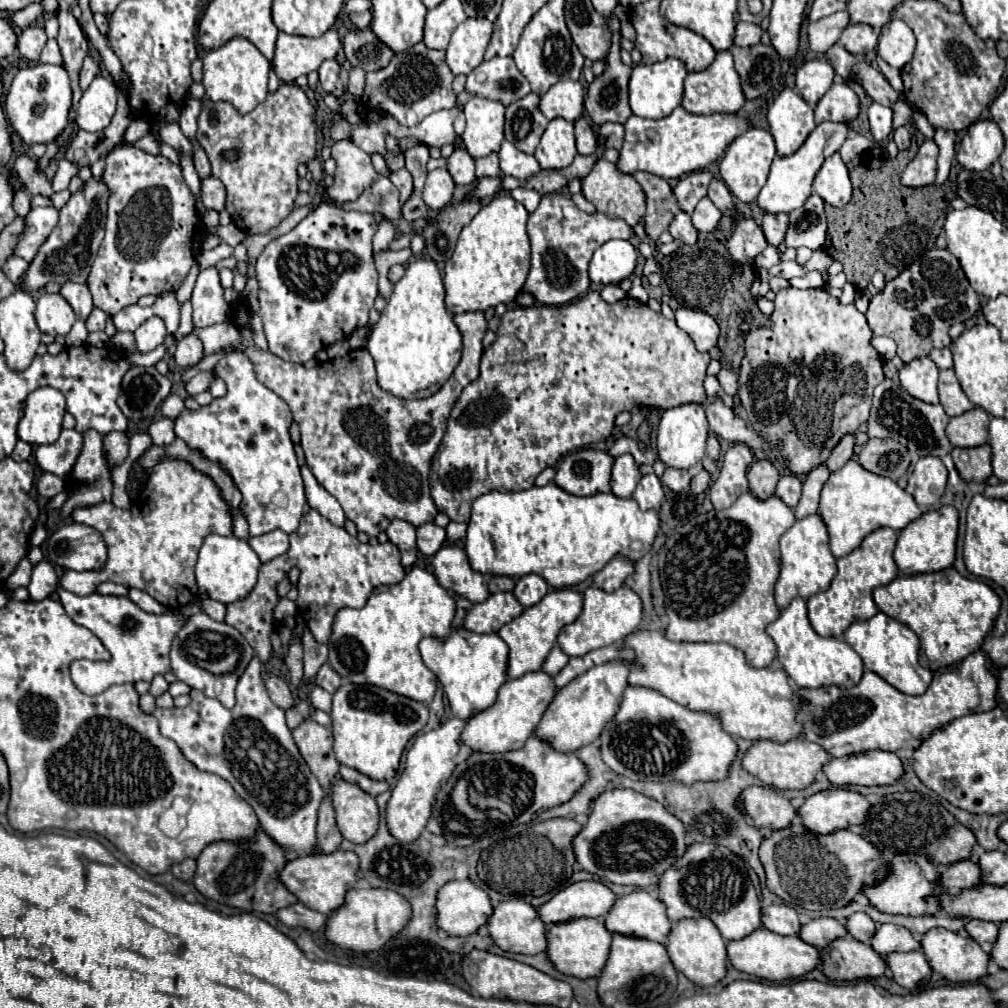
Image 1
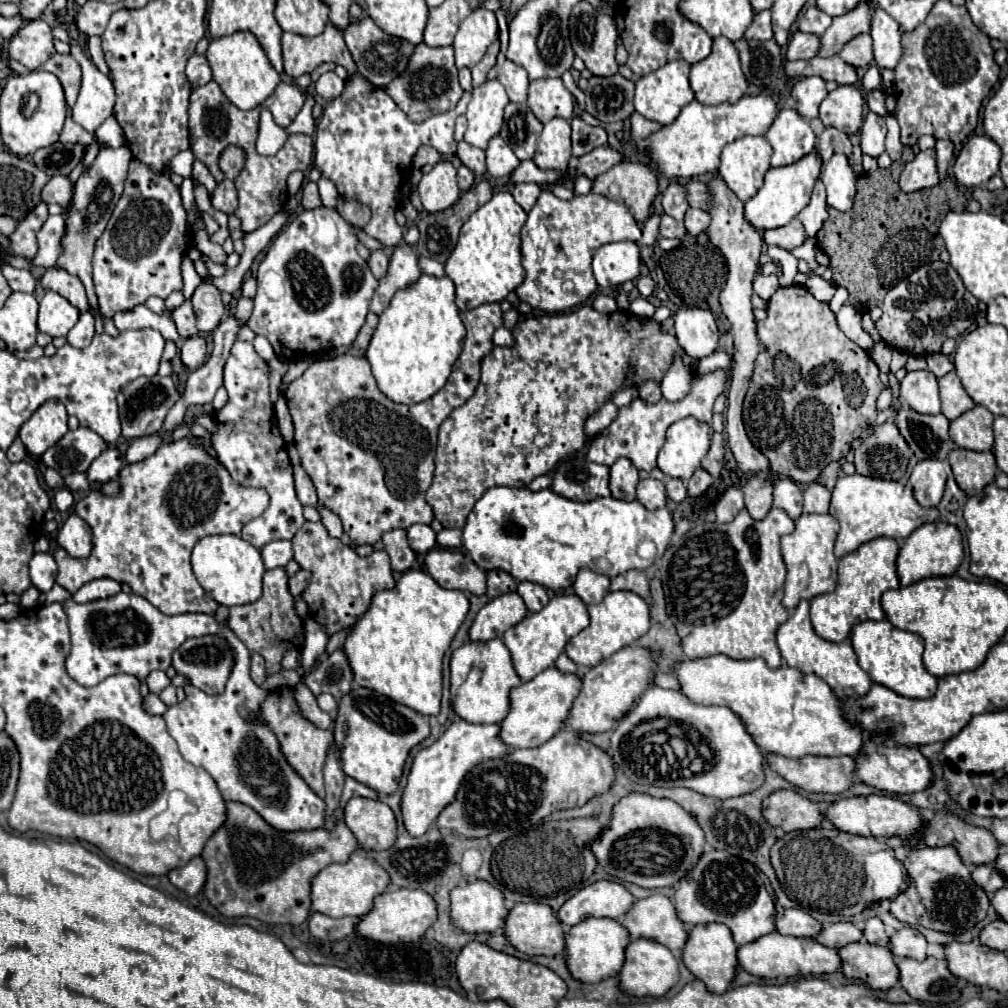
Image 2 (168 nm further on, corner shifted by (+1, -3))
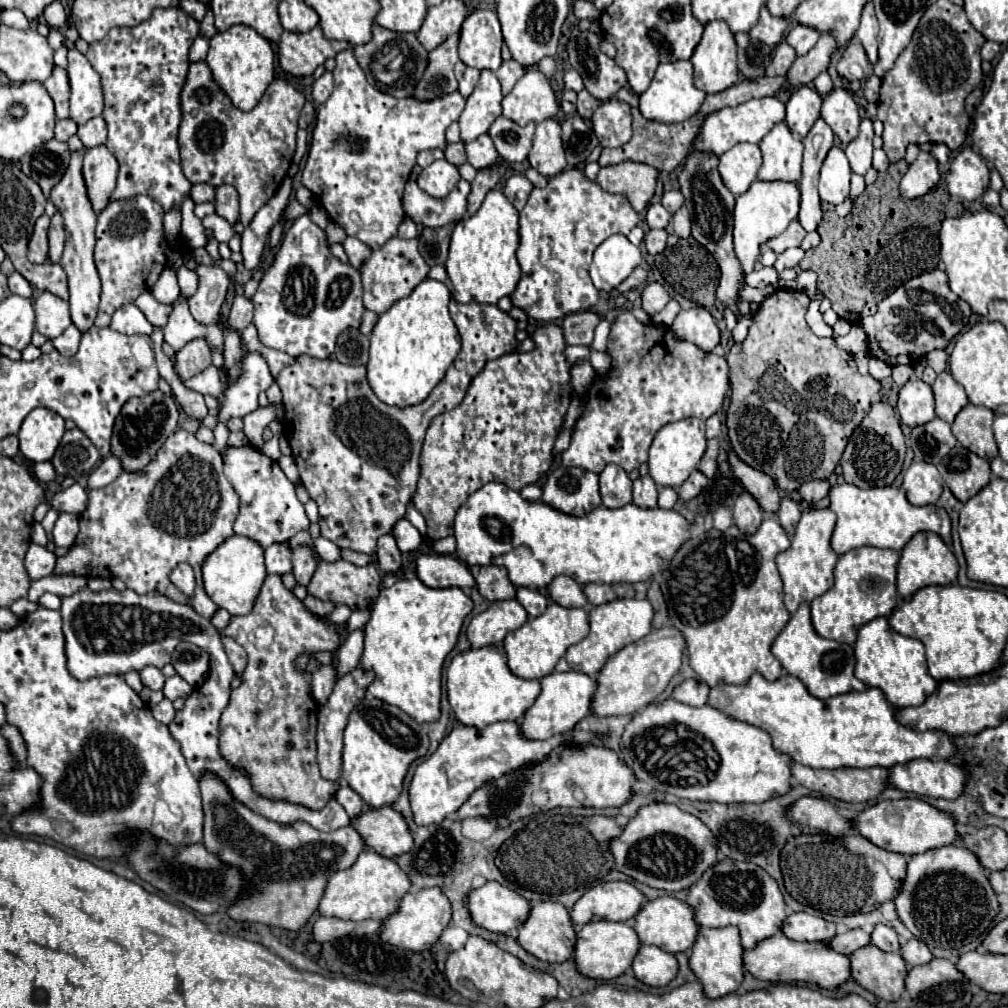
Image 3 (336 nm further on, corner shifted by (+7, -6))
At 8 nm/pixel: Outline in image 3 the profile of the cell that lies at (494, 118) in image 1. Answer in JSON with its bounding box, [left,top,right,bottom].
[458,70,502,142]

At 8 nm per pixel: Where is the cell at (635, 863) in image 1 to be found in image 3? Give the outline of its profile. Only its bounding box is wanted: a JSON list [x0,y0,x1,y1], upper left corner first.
[610,802,716,890]

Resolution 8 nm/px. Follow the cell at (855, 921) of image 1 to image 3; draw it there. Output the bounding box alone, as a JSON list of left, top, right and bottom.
[872,924,900,952]

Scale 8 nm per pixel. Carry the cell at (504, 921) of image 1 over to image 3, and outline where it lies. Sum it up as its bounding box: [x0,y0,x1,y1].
[516,902,576,962]

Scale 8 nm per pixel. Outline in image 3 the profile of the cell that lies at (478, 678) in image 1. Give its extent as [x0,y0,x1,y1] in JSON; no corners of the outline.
[446,646,540,728]

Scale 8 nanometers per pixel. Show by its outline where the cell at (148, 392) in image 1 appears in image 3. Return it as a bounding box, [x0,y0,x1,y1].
[112,390,178,470]

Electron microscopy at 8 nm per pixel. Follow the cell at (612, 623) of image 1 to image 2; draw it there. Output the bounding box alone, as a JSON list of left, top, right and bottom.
[566,591,650,667]

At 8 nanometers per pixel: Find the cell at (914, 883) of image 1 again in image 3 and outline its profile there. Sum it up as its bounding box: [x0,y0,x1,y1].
[894,844,998,948]

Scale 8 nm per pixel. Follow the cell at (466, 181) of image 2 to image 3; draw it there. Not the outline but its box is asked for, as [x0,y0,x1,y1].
[402,180,470,228]

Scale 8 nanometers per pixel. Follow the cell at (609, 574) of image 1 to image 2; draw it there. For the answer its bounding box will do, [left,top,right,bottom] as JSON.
[572,569,610,605]

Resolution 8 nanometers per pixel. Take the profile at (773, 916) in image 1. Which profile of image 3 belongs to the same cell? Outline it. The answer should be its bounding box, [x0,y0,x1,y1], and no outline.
[782,912,834,942]

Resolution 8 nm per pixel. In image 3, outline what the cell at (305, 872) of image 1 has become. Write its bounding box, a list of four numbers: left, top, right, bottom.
[318,850,410,922]

